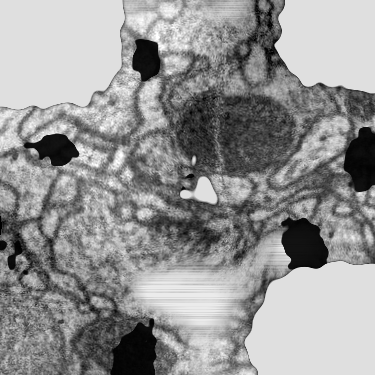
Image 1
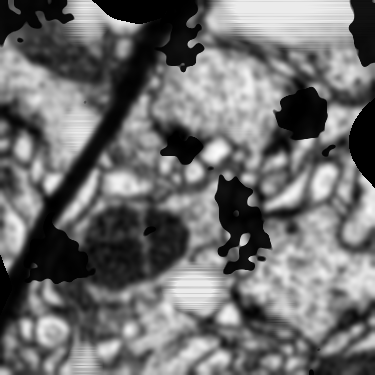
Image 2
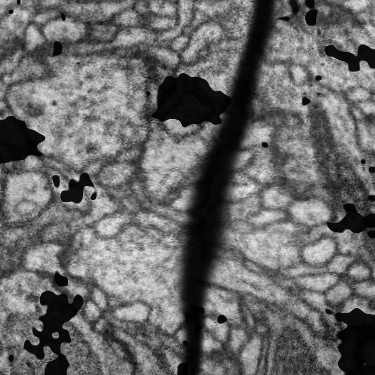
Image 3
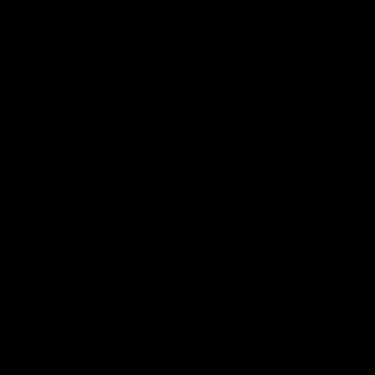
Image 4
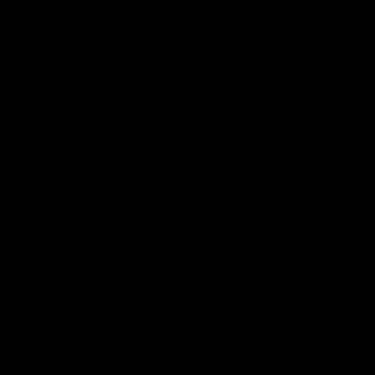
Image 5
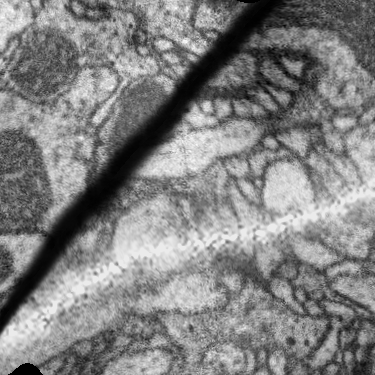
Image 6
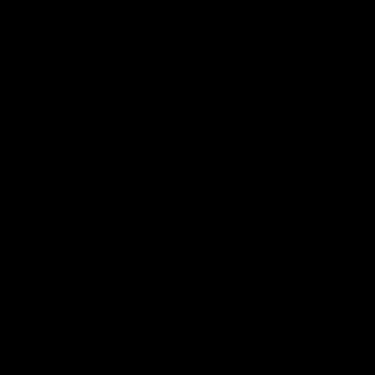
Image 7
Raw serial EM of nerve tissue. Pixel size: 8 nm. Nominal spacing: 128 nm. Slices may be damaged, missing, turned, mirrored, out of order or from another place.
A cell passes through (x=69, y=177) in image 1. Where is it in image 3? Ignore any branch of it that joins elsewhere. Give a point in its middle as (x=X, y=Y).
(x=120, y=172)

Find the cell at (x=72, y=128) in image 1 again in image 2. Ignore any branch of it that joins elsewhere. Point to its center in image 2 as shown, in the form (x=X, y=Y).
(x=323, y=179)

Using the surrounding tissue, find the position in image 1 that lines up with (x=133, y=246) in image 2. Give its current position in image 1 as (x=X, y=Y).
(x=228, y=132)

